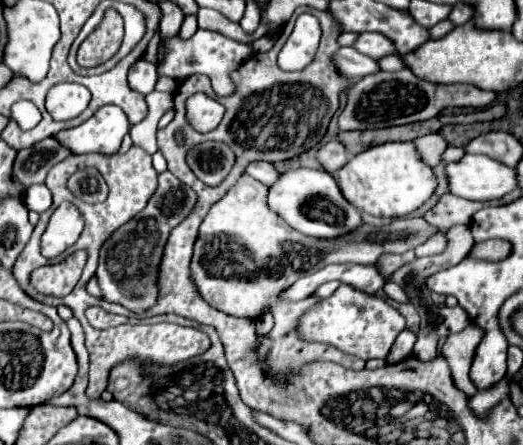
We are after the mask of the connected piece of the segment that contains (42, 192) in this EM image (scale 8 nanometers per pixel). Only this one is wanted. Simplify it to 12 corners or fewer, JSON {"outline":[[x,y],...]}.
{"outline":[[44,184],[30,186],[26,208],[42,214],[52,204],[52,194]]}

